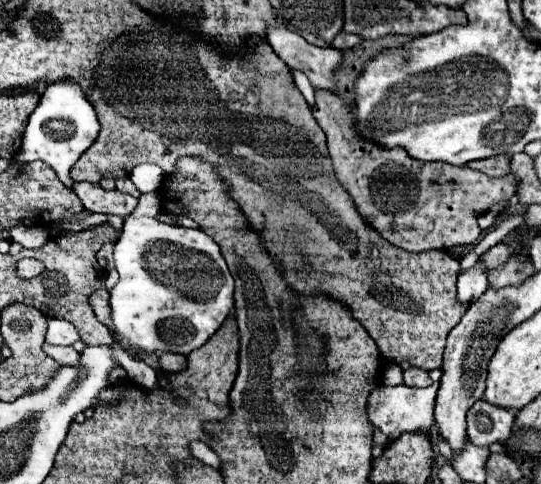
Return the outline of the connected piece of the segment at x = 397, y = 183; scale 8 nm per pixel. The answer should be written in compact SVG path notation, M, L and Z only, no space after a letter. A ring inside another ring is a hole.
M315 89L313 117L327 135L329 155L337 181L347 189L359 215L379 235L395 247L411 253L429 249L449 249L455 245L475 245L481 237L477 217L499 199L511 199L519 179L513 173L487 177L471 171L467 165L453 167L447 163L425 163L411 159L405 149L383 149L361 139L353 131L353 113L345 101L327 89Z

